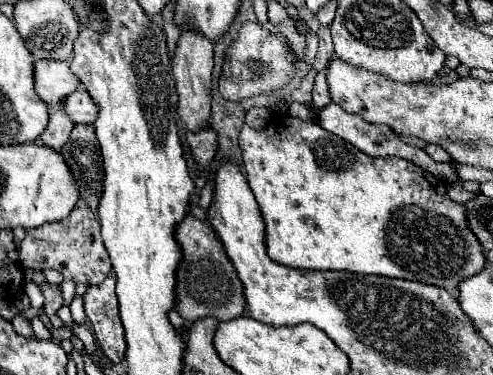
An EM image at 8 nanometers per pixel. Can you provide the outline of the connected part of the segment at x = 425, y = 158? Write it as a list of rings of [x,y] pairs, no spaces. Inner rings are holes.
[[[334,102],[328,104],[328,106],[320,112],[318,120],[320,120],[320,126],[322,126],[324,130],[328,130],[328,132],[332,132],[332,134],[336,134],[336,136],[340,136],[340,138],[344,138],[346,142],[350,142],[352,146],[356,146],[358,150],[362,150],[362,152],[366,152],[366,154],[370,154],[370,156],[398,156],[398,158],[406,158],[406,160],[412,160],[412,162],[424,166],[424,170],[432,172],[434,176],[444,178],[446,182],[456,182],[456,180],[458,180],[458,174],[456,174],[456,170],[454,170],[450,164],[434,162],[422,148],[410,146],[410,144],[406,144],[398,134],[392,134],[392,130],[388,130],[388,126],[372,126],[370,122],[364,122],[360,116],[344,112],[344,110],[342,110],[338,104],[334,104]]]

